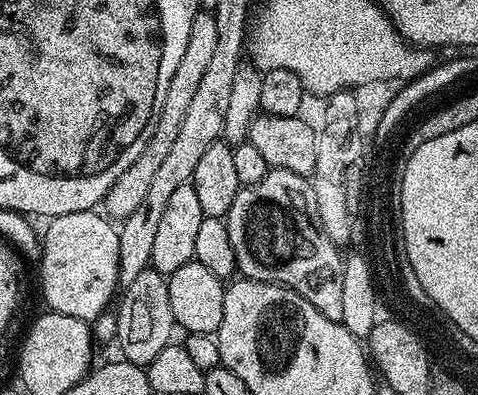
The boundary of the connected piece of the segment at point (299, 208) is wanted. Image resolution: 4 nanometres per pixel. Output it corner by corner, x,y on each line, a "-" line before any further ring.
270,169
269,174
263,180
259,180
259,184
241,187
240,192
235,196
235,204
231,204
231,208
226,212
224,219
227,236
231,236
231,248
235,252
240,277
250,278
256,282
270,282
280,286
290,286
292,290
299,292
299,296
303,296
303,300
315,304
315,308
319,308
319,312
323,312
323,316
327,316
327,320
335,320
336,322
343,320
343,268
345,267
343,254
339,247
321,231
321,226
317,223
315,192
313,191
312,181
306,175
287,172
286,170

